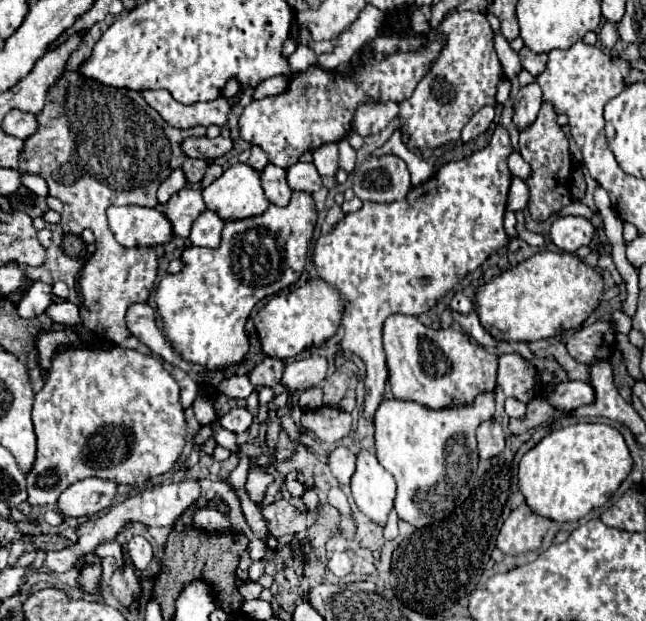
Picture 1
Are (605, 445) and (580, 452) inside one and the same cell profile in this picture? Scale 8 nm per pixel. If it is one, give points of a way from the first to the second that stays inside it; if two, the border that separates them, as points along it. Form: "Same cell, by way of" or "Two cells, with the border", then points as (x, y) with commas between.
Same cell, by way of (601, 442)

